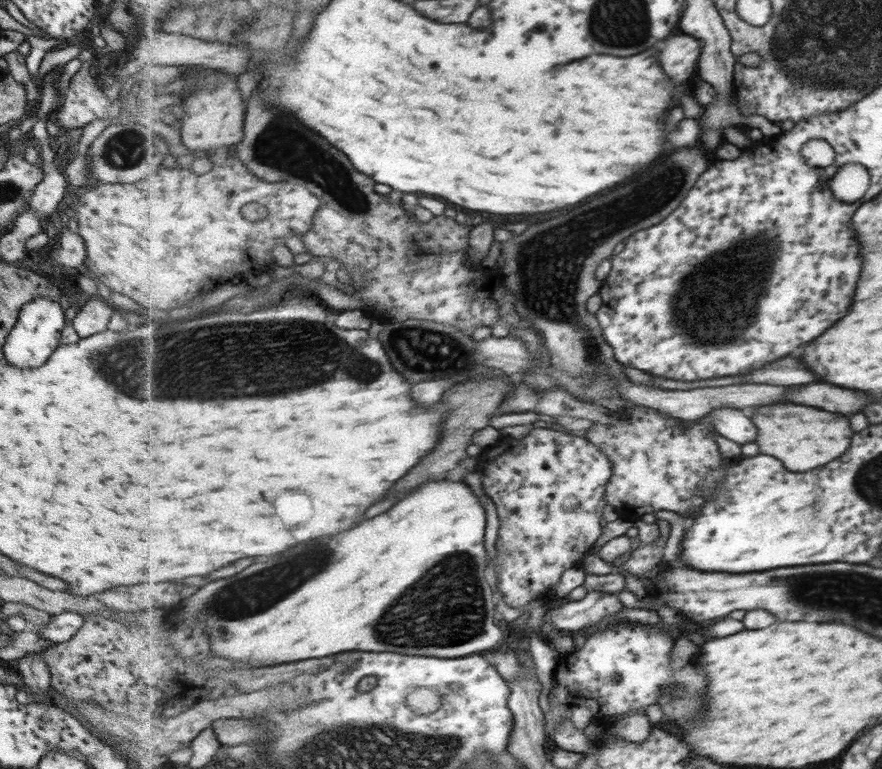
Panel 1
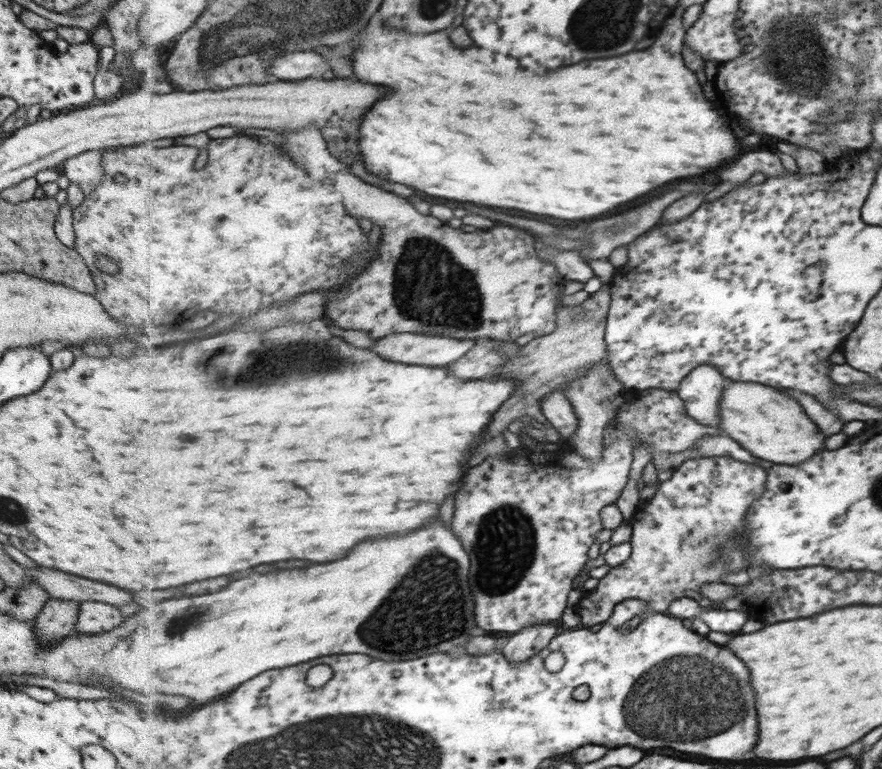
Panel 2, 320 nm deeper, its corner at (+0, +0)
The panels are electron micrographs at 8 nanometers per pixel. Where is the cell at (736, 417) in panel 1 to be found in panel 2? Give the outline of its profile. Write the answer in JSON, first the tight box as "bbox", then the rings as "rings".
{"bbox":[678,366,726,426],"rings":[[[700,366],[690,374],[690,378],[685,378],[682,388],[678,391],[681,397],[685,399],[689,413],[697,418],[702,424],[714,424],[720,426],[720,402],[724,396],[726,388],[726,376],[716,368],[716,366]]]}

